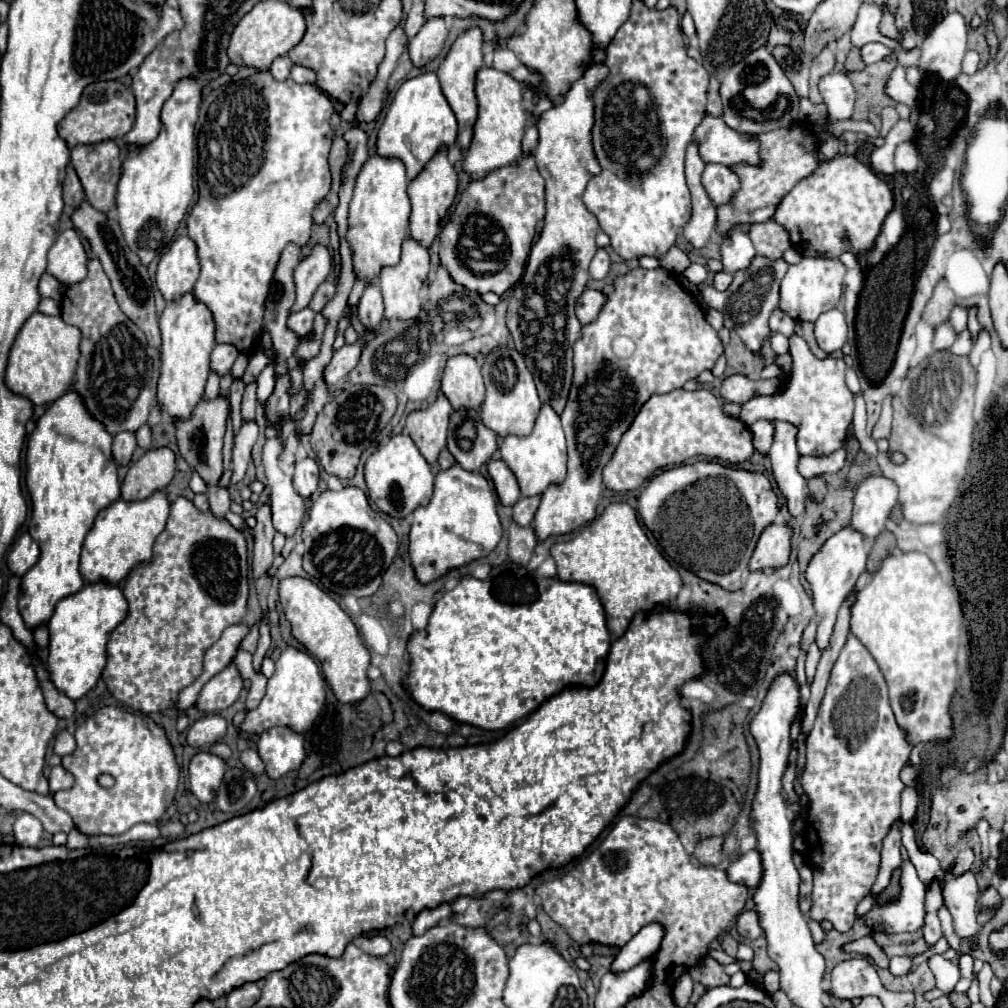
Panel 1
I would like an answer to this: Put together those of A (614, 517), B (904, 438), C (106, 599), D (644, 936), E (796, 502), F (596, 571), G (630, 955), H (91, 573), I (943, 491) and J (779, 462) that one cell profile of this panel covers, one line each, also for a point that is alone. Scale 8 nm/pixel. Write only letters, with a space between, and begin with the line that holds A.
A F
B I
C
D G
E J
H

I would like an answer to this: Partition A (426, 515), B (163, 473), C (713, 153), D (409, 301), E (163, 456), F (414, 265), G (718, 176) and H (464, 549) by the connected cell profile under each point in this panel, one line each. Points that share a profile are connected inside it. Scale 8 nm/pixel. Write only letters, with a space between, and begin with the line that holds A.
A H
B E
C
D F
G

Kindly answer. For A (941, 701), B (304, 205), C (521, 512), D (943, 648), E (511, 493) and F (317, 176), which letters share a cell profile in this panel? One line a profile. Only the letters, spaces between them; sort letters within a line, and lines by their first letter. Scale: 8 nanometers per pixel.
A D
B F
C
E

